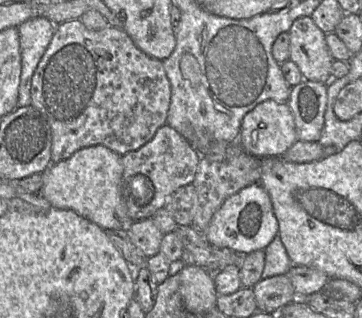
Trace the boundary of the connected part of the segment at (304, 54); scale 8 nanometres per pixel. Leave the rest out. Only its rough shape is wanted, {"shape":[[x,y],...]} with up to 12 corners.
{"shape":[[310,16],[290,29],[290,57],[303,80],[328,84],[332,57]]}

